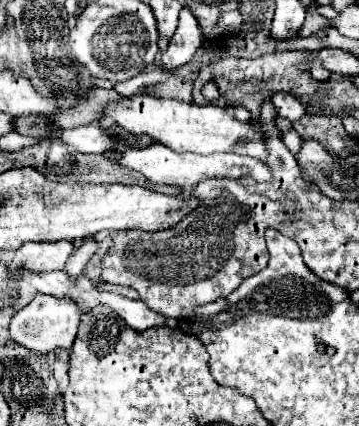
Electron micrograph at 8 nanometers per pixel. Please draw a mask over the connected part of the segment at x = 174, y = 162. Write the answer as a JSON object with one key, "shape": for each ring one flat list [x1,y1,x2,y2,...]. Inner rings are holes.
{"shape":[[153,143,147,147,125,147,121,151,121,157,117,157,115,153,103,153,105,157,109,157,111,161,135,169,139,171,147,181,151,183,163,183,163,185,175,185,175,187,193,187,203,179,209,177,245,177,251,175,255,181,267,181,271,179,271,171,255,157,249,155,237,155,237,153,211,153,211,155,199,155,199,153,175,153,173,149,169,149,165,143]]}

